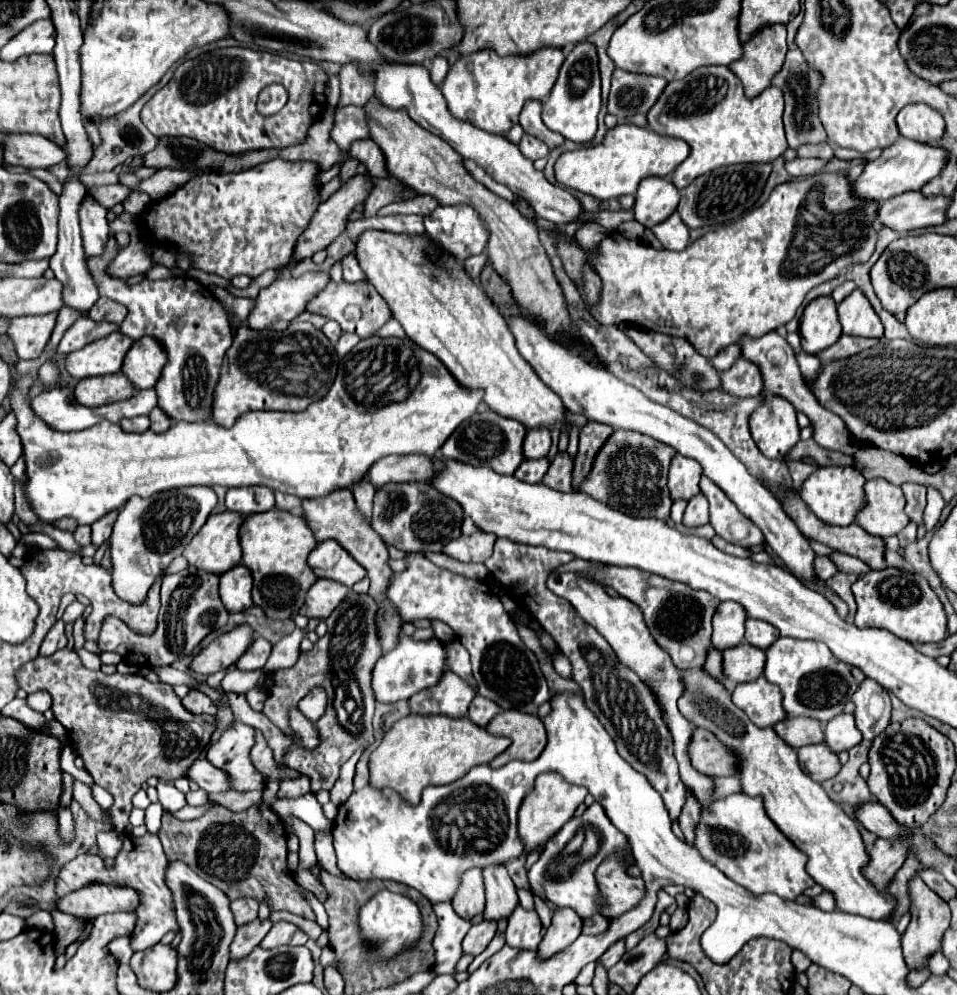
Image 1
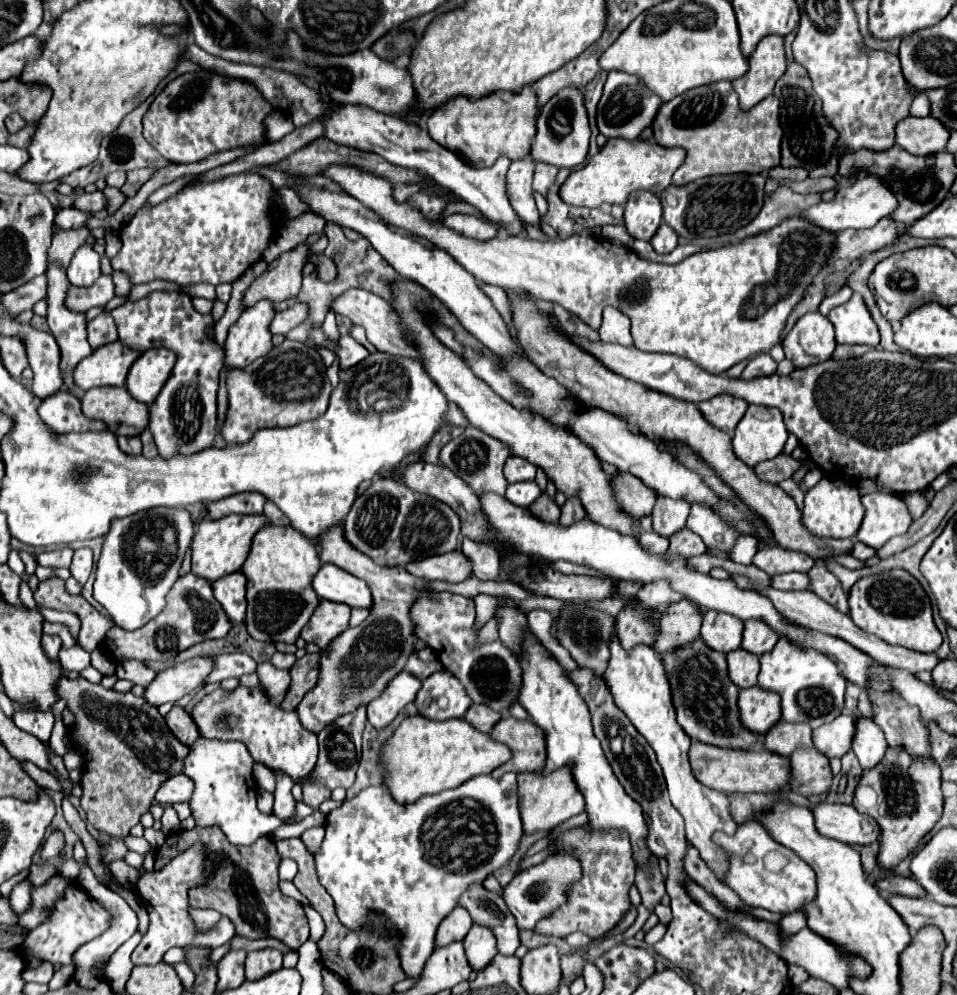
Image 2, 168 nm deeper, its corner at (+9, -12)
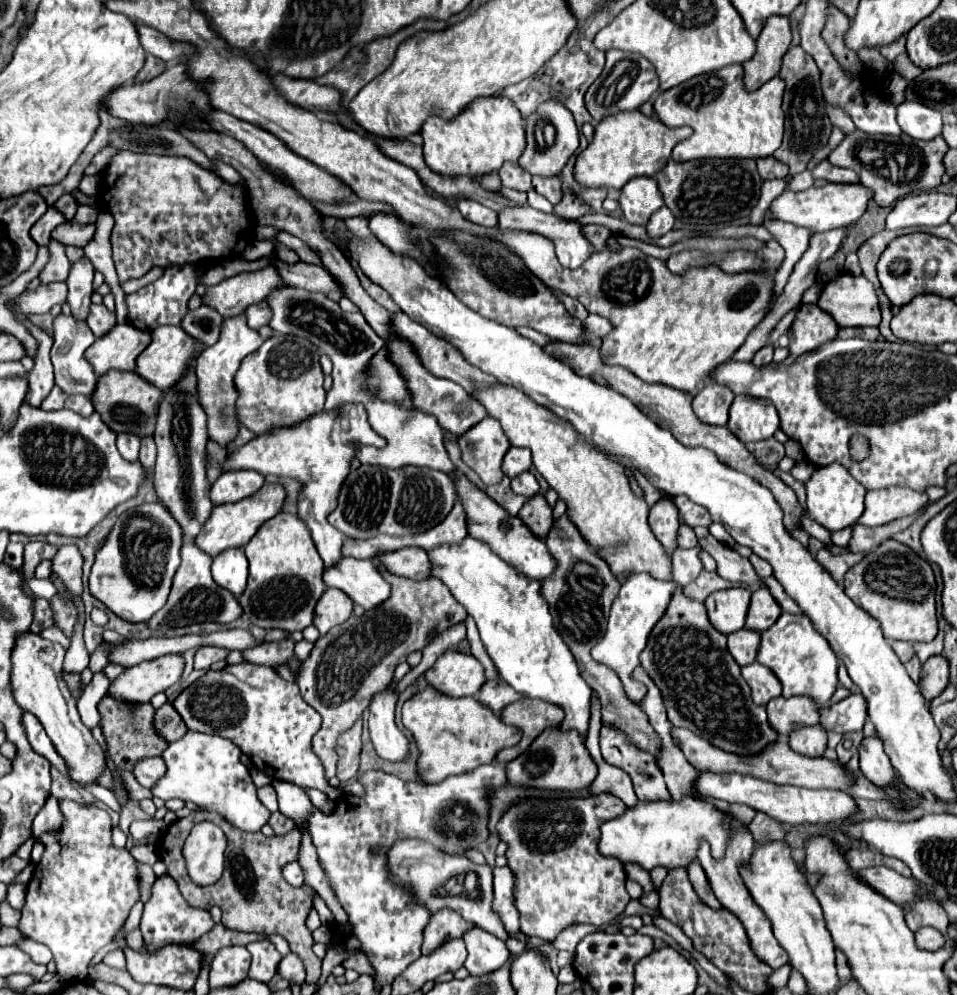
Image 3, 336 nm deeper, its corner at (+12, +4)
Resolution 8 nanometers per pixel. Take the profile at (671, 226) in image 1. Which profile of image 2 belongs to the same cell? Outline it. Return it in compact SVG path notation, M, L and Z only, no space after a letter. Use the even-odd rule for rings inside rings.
M662 224L656 232L656 236L650 240L650 244L654 246L654 250L658 254L668 254L678 246L678 234L668 224Z

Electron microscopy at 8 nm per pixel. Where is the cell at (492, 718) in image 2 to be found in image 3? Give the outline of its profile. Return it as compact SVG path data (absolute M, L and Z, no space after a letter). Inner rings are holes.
M487 680L487 682L481 686L481 690L477 692L475 698L477 698L483 706L491 708L495 714L501 714L501 710L503 710L507 704L519 700L521 696L519 696L513 688L509 688L509 684L505 684L505 680Z

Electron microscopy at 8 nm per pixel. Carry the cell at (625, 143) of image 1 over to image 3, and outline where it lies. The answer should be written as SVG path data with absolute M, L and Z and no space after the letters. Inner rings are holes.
M619 112L607 116L595 126L595 140L577 156L573 174L585 188L617 188L621 190L635 176L655 176L665 168L671 158L671 150L681 140L689 138L693 130L689 126L667 128L657 118L643 116L637 112Z

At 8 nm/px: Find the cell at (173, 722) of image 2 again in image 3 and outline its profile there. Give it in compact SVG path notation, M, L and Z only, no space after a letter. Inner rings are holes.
M165 702L161 708L157 708L157 712L155 712L155 728L159 730L159 734L167 742L173 742L173 740L185 736L185 732L187 732L185 722L181 720L179 712L173 708L171 702Z

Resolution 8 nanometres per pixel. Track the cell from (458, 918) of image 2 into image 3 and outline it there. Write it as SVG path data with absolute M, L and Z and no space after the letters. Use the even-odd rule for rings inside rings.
M449 908L435 912L425 928L425 934L423 934L423 938L425 938L423 940L423 954L433 952L437 946L441 946L449 938L461 938L463 932L469 928L471 928L471 924L467 920L463 920L461 916L457 916Z

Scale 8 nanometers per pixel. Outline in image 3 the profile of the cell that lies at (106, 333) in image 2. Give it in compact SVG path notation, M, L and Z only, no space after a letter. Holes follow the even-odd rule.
M91 304L89 316L87 316L87 326L95 334L95 338L107 334L115 324L117 324L115 312L107 310L103 304Z

